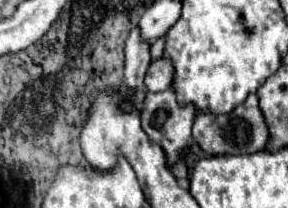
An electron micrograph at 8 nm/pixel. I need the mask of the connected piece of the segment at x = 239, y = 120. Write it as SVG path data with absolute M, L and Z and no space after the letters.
M251 93L235 111L227 115L207 115L207 111L199 111L193 123L193 139L211 155L243 155L261 151L269 141L269 129L259 109L259 99Z

